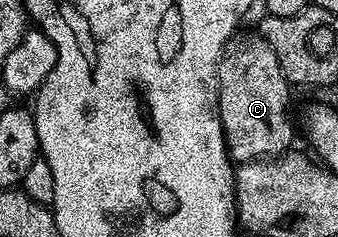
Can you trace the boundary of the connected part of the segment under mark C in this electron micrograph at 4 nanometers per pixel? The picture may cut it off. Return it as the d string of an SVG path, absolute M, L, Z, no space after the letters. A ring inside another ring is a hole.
M241 33L231 37L218 65L218 114L226 135L226 151L235 163L277 159L293 146L294 125L286 110L292 86L280 67L280 59L276 59L276 51L268 47L262 34Z

